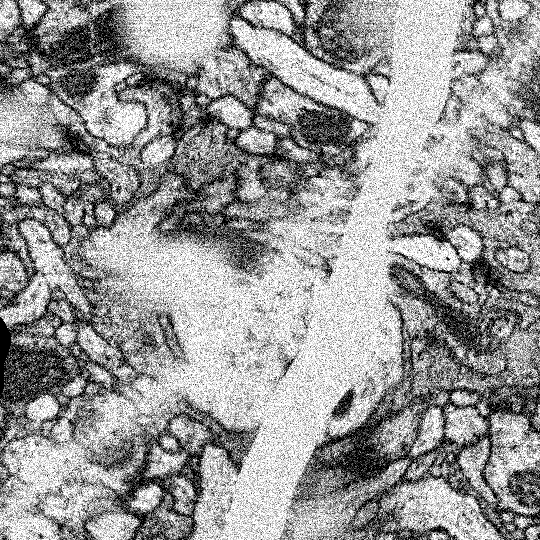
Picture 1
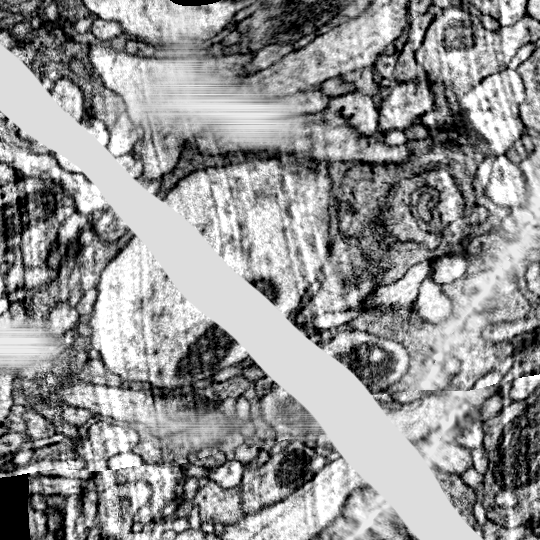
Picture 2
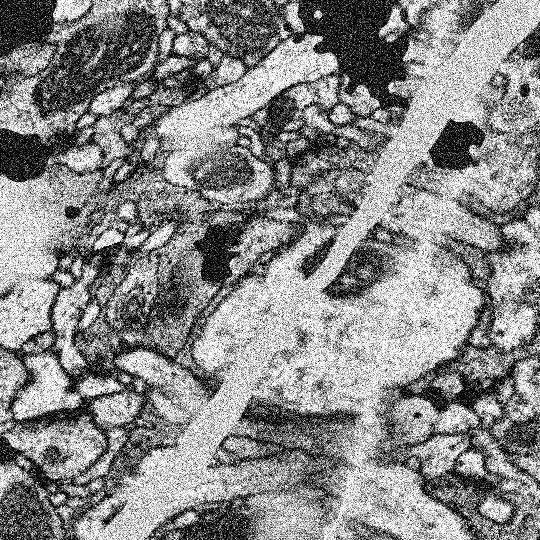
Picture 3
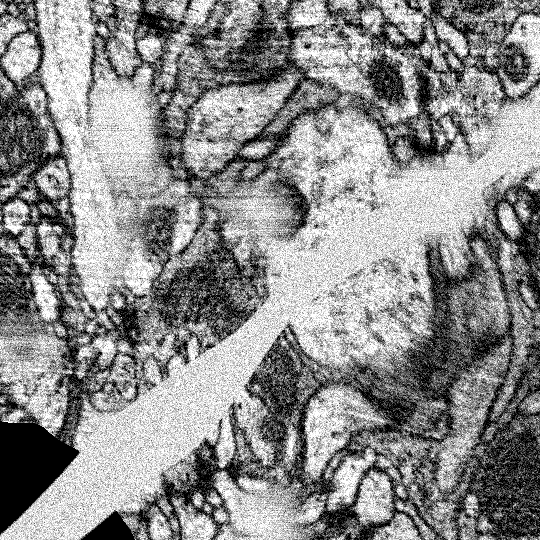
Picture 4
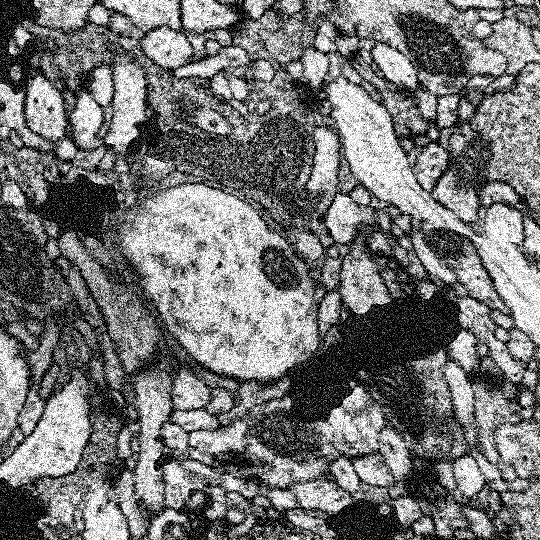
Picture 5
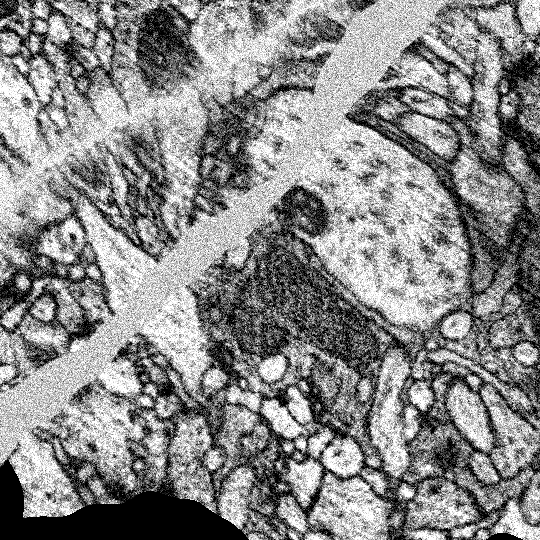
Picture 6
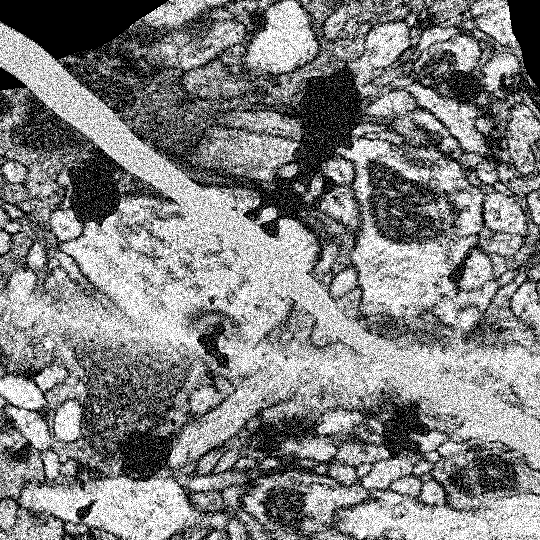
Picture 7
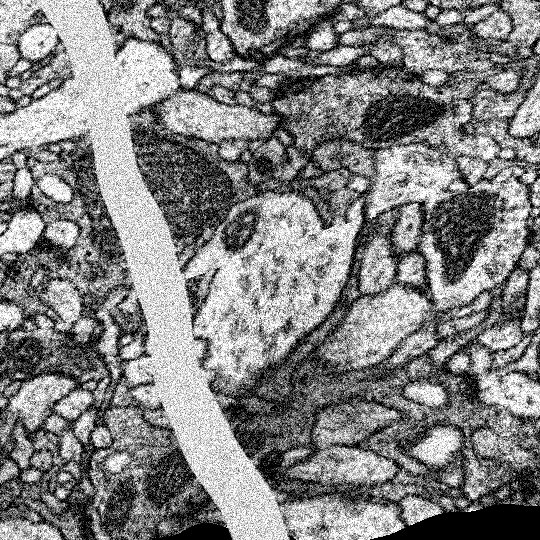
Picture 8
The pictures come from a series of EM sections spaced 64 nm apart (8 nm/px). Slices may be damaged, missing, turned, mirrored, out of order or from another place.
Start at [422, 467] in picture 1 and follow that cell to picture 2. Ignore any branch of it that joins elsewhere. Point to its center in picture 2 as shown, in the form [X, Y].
[334, 87]

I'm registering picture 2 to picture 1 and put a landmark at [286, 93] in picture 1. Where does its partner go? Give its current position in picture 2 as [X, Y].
[271, 497]

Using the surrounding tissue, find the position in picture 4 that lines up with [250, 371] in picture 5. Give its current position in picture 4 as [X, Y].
[377, 164]

